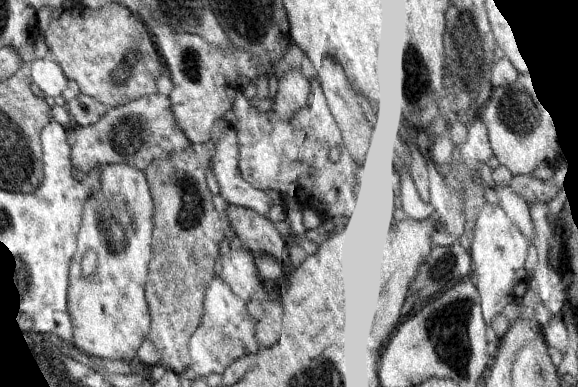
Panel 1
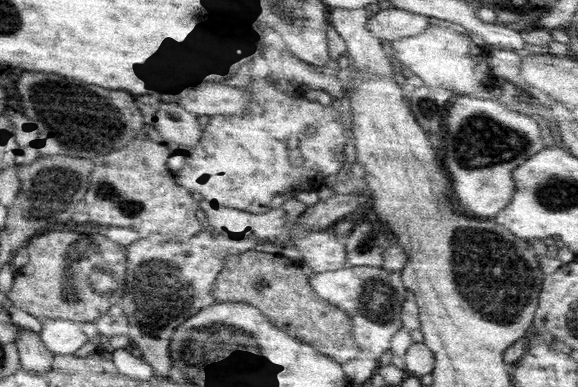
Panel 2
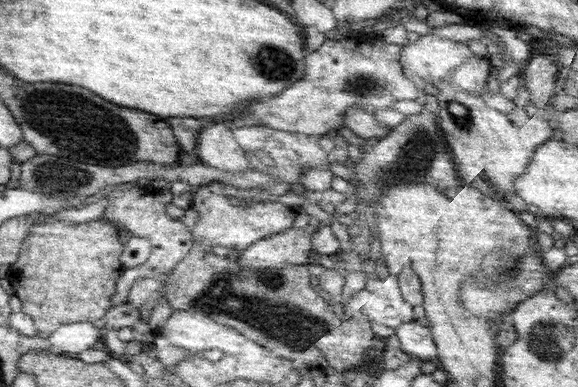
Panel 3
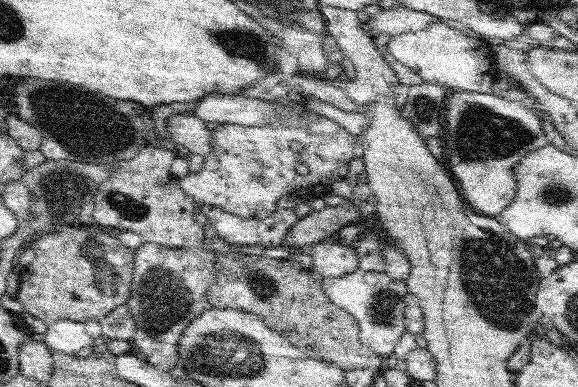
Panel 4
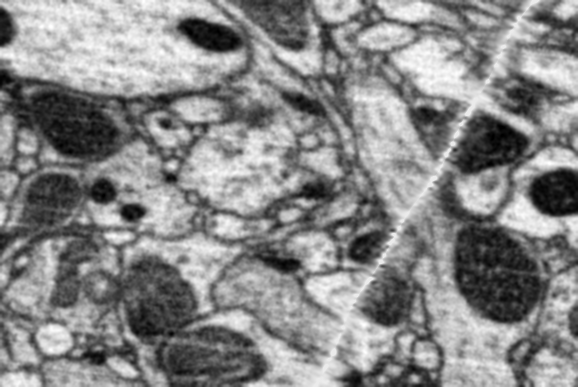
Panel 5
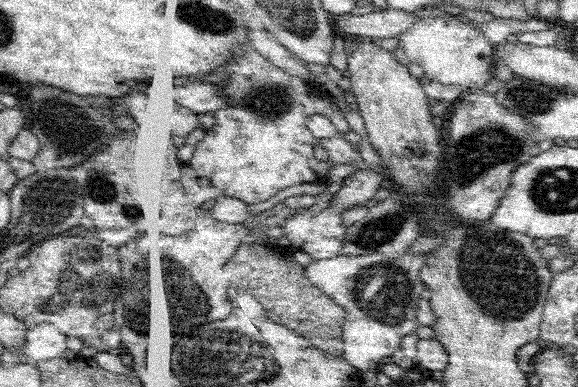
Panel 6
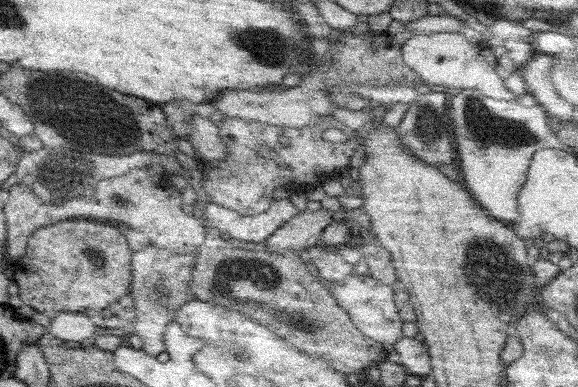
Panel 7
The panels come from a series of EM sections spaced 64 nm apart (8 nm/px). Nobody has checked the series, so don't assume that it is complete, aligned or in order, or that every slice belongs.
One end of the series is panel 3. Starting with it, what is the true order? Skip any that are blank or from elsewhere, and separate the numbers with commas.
3, 7, 1, 4, 2, 5, 6

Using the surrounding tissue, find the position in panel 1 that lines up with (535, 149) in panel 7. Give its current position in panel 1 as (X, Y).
(453, 376)

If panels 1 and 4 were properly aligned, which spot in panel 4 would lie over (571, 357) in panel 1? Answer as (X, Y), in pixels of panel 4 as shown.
(572, 32)

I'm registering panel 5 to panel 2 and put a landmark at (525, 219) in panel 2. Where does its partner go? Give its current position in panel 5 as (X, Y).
(529, 219)

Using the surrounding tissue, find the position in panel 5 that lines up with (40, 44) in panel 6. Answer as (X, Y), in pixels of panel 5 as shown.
(36, 42)

